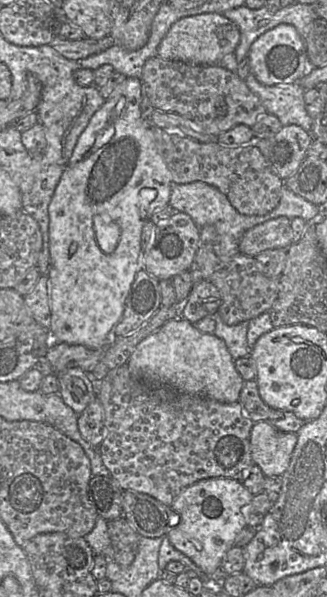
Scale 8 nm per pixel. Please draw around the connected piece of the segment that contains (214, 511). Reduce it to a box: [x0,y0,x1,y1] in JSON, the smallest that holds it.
[166,478,254,577]

